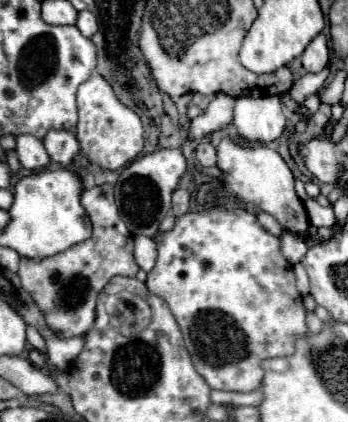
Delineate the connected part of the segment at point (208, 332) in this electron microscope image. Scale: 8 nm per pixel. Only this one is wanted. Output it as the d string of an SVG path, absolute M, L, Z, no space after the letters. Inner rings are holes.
M211 208L199 214L189 212L181 216L173 230L155 236L155 242L157 262L145 284L151 294L157 294L167 302L183 332L185 348L191 354L195 370L213 390L259 390L263 384L261 362L265 358L291 356L291 352L295 352L295 340L299 340L299 336L309 336L305 306L295 288L293 266L283 258L279 238L265 232L259 226L257 216L243 208Z

